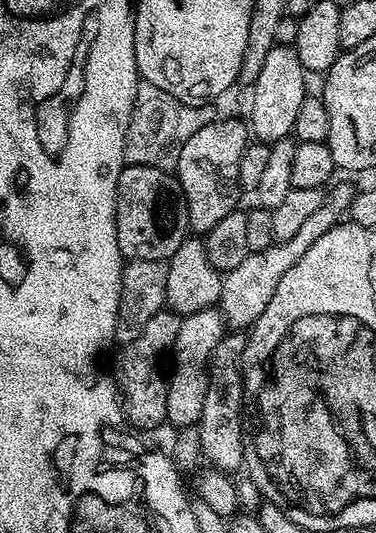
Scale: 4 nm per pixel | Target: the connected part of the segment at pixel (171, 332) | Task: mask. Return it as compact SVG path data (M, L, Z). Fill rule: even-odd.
M162 310L142 326L142 330L127 341L128 345L120 352L116 360L114 379L120 390L124 414L127 423L133 429L156 428L167 421L166 390L168 382L165 373L160 373L160 352L167 353L171 349L174 338L178 338L178 326L181 317L171 310Z

